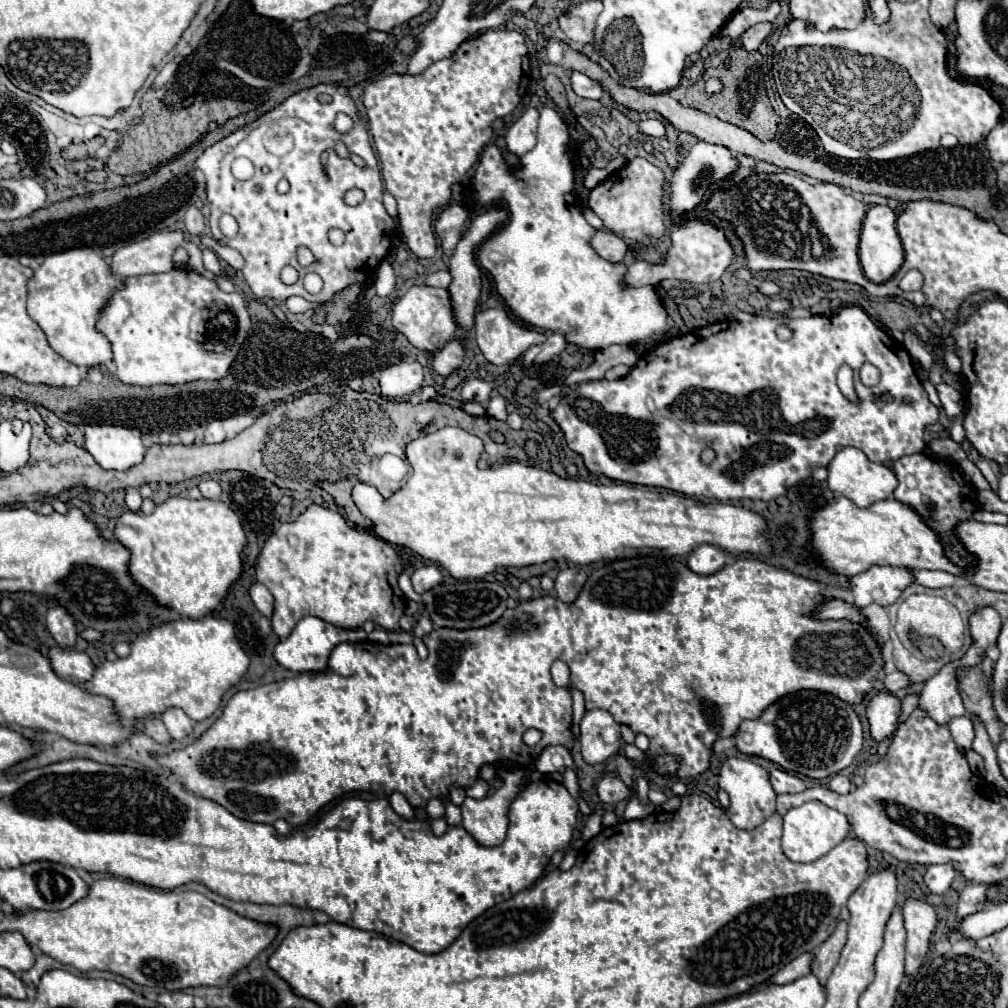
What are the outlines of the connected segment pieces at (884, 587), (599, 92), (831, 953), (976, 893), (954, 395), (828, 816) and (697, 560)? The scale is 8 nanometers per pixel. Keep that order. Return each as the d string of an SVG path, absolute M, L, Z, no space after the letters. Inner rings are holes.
M873 566L867 572L849 578L855 596L855 606L859 608L869 606L871 602L879 606L889 606L913 582L913 572L909 568L899 566Z
M573 72L571 74L571 88L577 96L581 98L589 98L589 100L601 100L601 96L605 94L605 90L601 88L599 82L587 78L585 74L581 72Z
M837 922L833 934L815 950L815 960L813 960L813 966L811 966L811 972L819 978L821 984L827 982L831 970L835 968L837 960L839 960L839 954L843 950L847 942L847 922Z
M971 884L961 892L959 902L957 902L957 924L965 916L975 914L977 910L981 910L985 906L985 890L987 890L987 886L983 886L983 884Z
M945 382L937 384L935 388L939 392L939 400L941 400L943 408L945 408L945 414L949 418L953 418L953 420L959 418L961 412L963 412L963 408L965 408L965 396L959 390L955 390L953 386L945 384Z
M805 802L799 808L791 808L785 816L783 816L783 852L791 862L815 862L819 858L823 858L829 850L833 850L839 842L843 842L849 836L851 824L847 820L845 814L841 814L839 810L833 810L829 806L825 806L823 802Z
M701 544L687 556L687 566L695 574L713 574L725 566L725 552L713 544Z

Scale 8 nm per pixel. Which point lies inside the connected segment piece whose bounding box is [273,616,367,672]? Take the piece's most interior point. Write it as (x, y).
(307, 648)

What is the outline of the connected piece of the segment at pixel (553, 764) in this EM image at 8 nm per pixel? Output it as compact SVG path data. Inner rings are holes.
M549 746L541 752L541 756L535 760L535 768L541 772L541 774L563 774L567 768L573 768L577 770L575 762L571 760L571 754L567 748L563 746Z

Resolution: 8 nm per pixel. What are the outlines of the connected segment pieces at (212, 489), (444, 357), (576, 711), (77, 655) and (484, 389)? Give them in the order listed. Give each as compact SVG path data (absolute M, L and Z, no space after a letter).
M201 480L199 490L209 500L217 500L221 496L221 484L217 480Z
M455 338L445 344L443 350L439 350L433 358L433 372L437 376L449 376L453 370L457 370L465 356L465 342L461 338Z
M573 690L573 720L581 724L581 718L585 714L585 704L583 704L583 694L579 690Z
M53 648L49 650L51 666L55 674L67 682L73 682L77 686L85 686L89 678L93 678L95 664L85 652L77 650L65 650L65 648Z
M481 378L467 380L467 382L463 384L463 400L487 402L493 386L495 386L495 382L487 382L487 380L481 380Z

